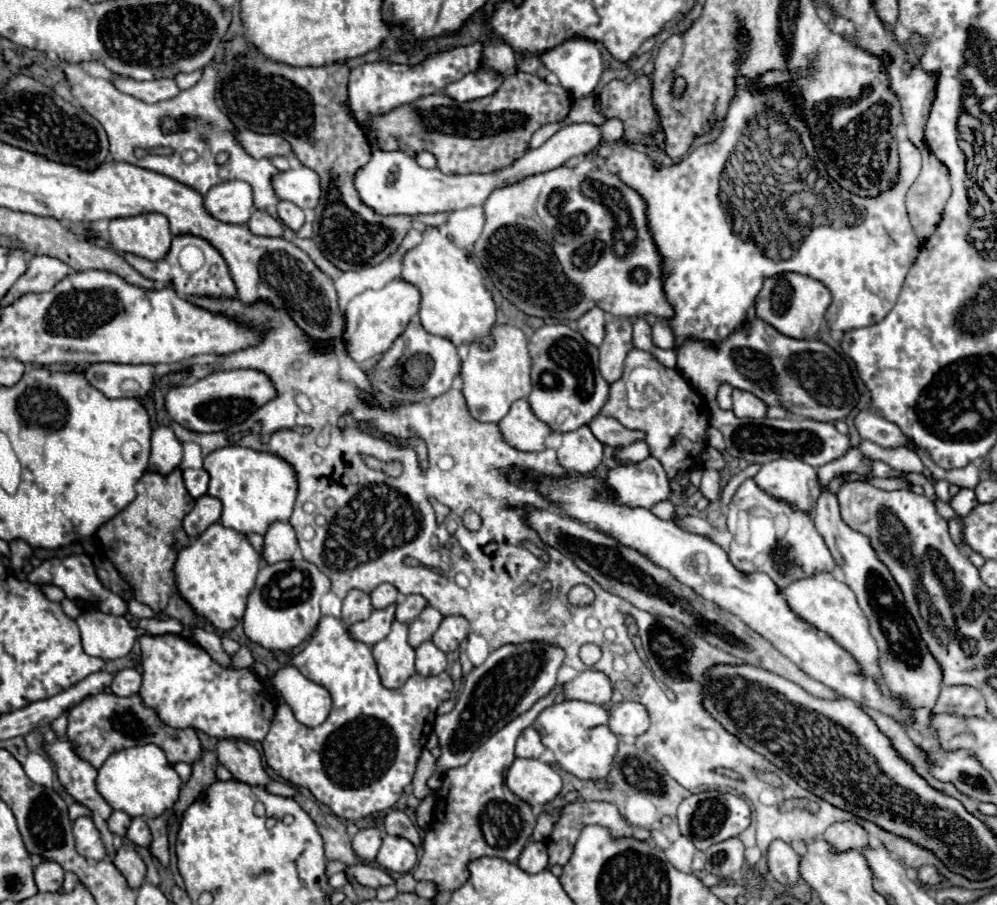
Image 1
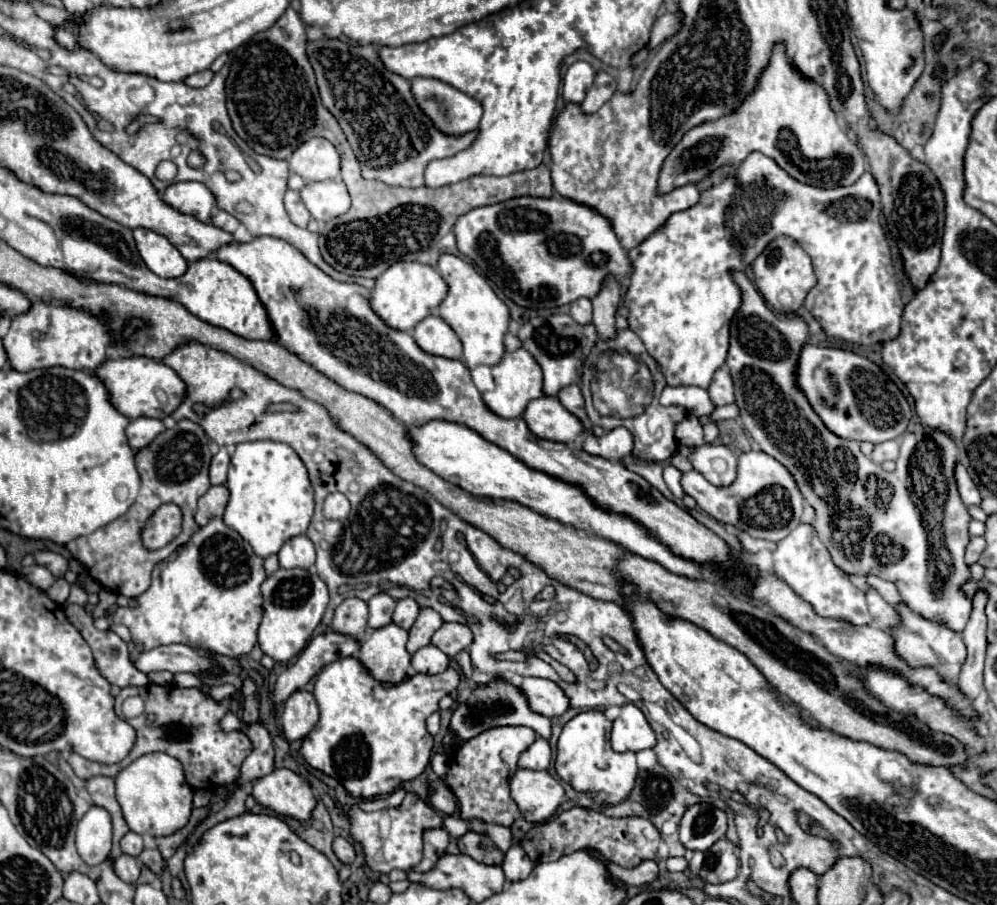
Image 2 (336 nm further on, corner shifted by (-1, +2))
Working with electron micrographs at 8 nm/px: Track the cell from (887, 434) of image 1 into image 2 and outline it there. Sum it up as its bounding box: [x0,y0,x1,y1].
[955,461,981,505]

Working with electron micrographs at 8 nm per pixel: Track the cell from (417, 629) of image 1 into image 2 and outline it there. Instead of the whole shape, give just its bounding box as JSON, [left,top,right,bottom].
[407,607,443,655]

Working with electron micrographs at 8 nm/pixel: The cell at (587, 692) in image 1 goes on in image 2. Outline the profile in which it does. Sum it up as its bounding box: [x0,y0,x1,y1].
[519,677,569,717]

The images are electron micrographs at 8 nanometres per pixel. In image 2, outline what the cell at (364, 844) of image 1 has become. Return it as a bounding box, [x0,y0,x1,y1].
[333,837,355,865]

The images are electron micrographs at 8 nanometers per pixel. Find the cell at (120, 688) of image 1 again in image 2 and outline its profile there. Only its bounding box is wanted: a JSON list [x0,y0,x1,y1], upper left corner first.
[65,605,147,687]

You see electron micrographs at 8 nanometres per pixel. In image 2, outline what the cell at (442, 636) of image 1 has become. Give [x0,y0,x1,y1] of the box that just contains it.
[431,623,473,657]

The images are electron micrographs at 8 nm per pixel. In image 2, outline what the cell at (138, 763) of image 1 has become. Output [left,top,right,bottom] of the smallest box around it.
[115,753,193,835]

